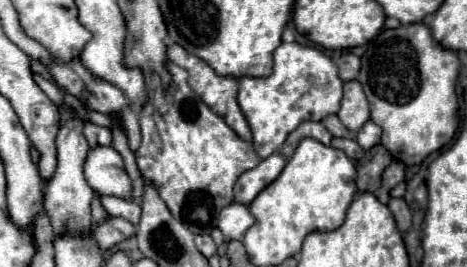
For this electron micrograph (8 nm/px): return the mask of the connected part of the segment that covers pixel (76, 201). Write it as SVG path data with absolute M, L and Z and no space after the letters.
M75 116L71 120L67 120L57 132L57 168L45 188L45 210L51 218L55 234L61 232L61 224L65 224L65 220L77 220L77 224L91 224L89 206L91 206L95 192L91 190L91 186L87 184L87 180L83 176L85 156L89 152L89 144L83 136L83 126L85 126L85 120Z

